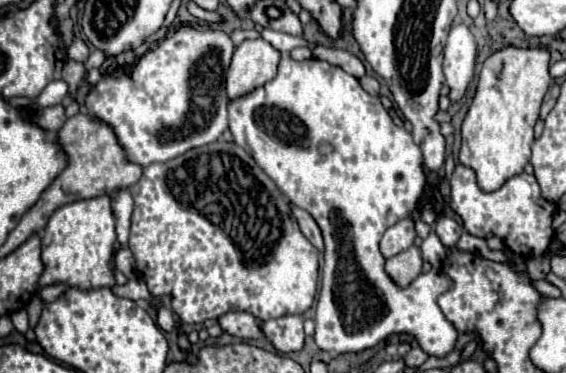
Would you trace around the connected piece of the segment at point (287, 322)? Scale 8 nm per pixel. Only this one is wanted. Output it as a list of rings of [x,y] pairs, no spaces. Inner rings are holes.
[[[286,315],[280,319],[260,321],[260,331],[264,337],[282,353],[300,351],[304,347],[304,331],[302,331],[300,315]]]

